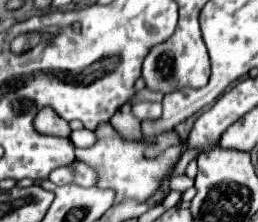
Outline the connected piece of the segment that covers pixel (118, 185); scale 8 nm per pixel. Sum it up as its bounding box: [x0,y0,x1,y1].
[76,121,184,203]

